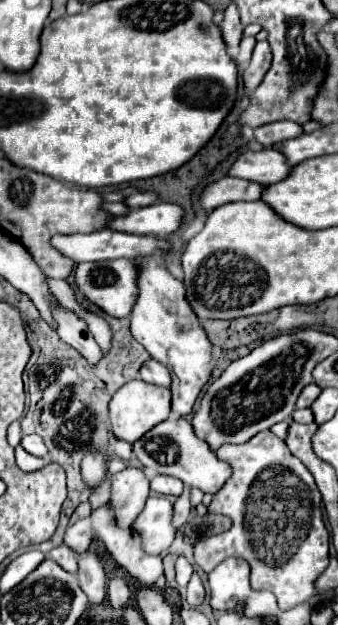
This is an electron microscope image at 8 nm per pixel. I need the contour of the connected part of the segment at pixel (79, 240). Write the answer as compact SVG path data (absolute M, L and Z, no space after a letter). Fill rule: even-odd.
M101 229L101 231L93 231L93 233L79 233L79 235L53 235L51 245L65 257L73 259L75 263L83 263L83 261L105 261L105 259L137 259L141 255L151 255L157 251L167 251L169 243L165 239L159 237L141 237L141 235L129 235L129 233L119 233L119 231L111 231L111 229Z

